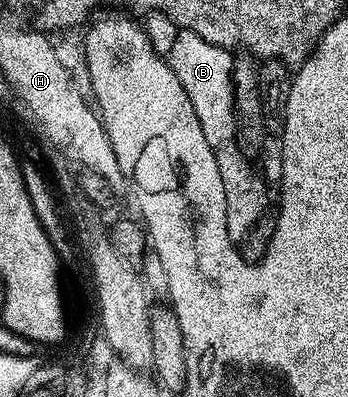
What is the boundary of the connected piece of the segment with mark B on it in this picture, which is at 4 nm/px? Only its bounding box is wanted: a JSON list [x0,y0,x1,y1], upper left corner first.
[169,30,237,148]

